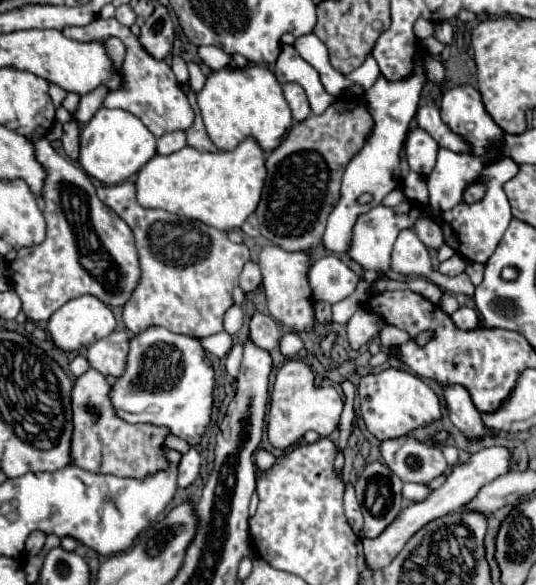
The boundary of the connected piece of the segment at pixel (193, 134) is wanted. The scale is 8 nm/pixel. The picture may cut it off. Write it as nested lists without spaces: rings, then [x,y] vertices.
[[[190,91],[188,99],[190,99],[190,105],[192,105],[194,115],[196,115],[192,127],[186,131],[188,145],[194,147],[194,149],[198,149],[198,151],[216,151],[216,145],[210,141],[210,137],[208,137],[208,133],[206,133],[206,129],[204,129],[204,123],[202,123],[202,117],[200,117],[200,109],[198,109],[194,91]]]

